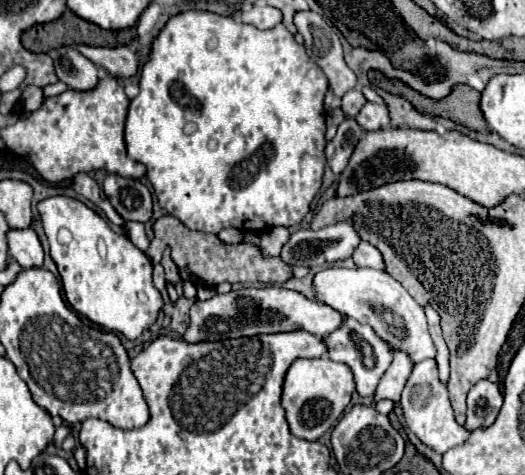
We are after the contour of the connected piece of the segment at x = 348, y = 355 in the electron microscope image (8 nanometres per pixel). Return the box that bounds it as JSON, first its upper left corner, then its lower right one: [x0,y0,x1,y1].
[324,319,392,397]

